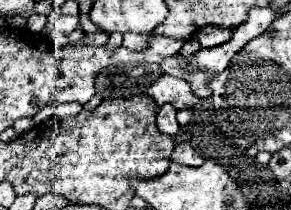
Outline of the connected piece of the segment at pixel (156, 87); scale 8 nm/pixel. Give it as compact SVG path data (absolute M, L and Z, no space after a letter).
M162 75L146 91L146 95L154 99L156 107L170 103L176 109L194 109L194 105L198 103L198 99L196 99L196 95L192 95L192 89L188 87L188 83L184 83L184 79L176 79L170 75Z

